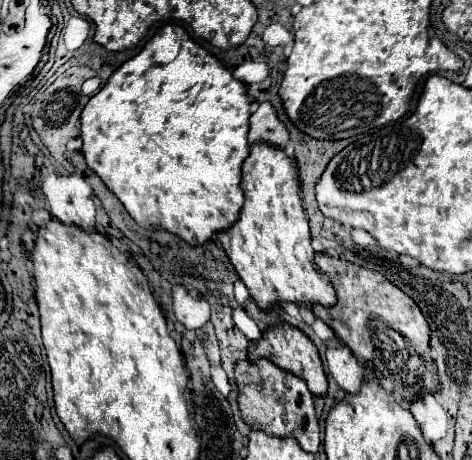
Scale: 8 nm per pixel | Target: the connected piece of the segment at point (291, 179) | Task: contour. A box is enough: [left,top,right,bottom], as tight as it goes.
[219,143,337,311]

